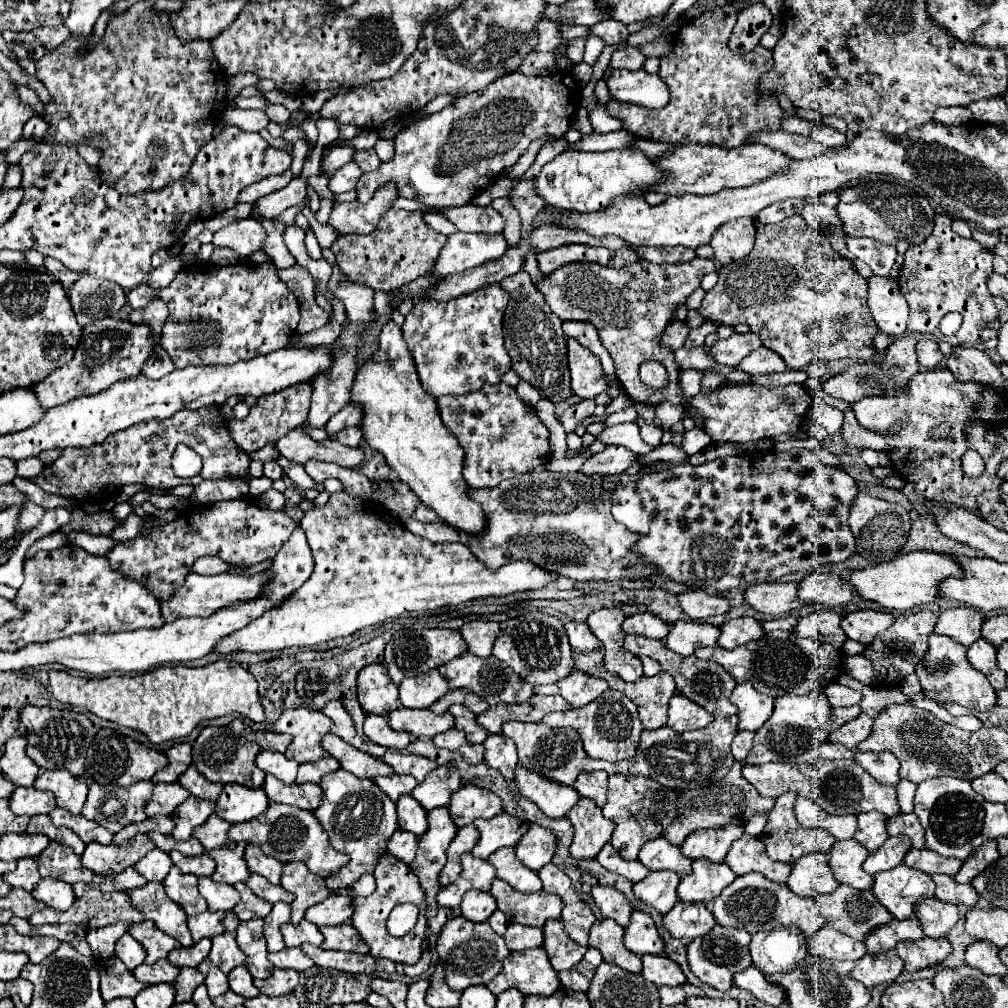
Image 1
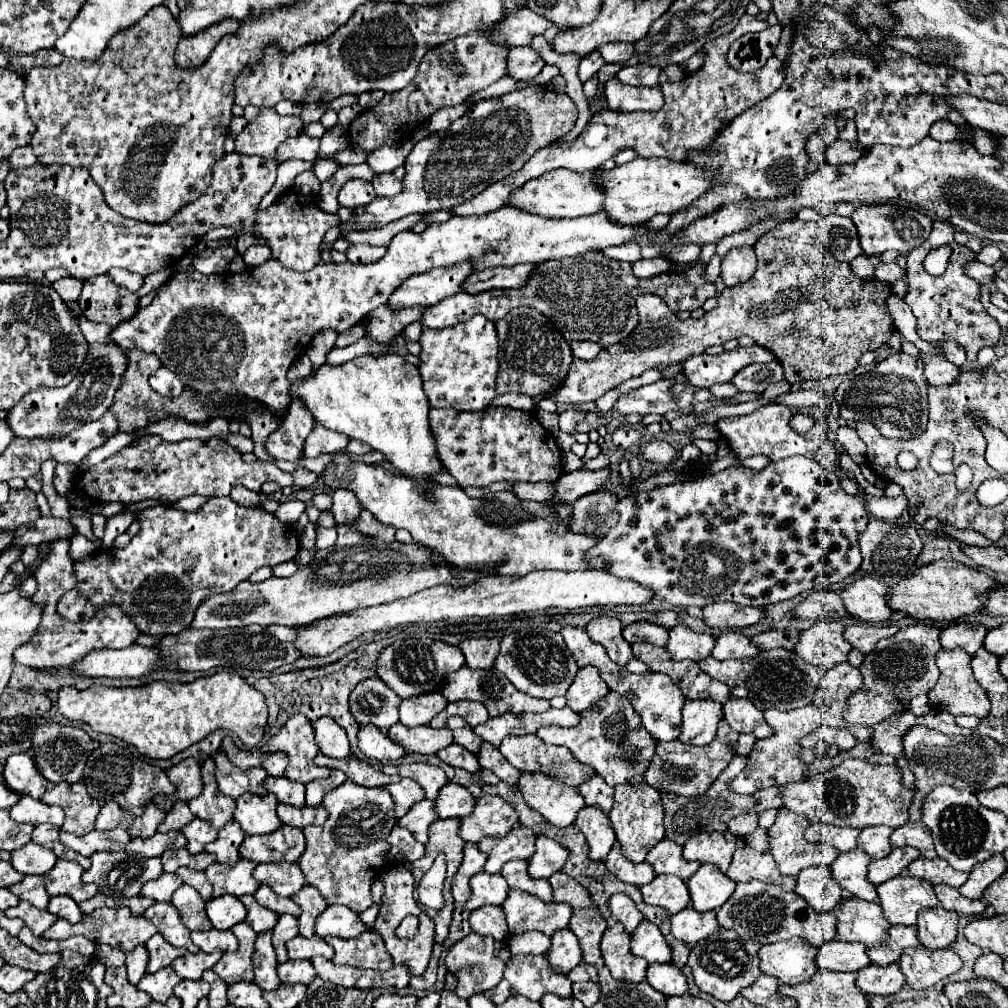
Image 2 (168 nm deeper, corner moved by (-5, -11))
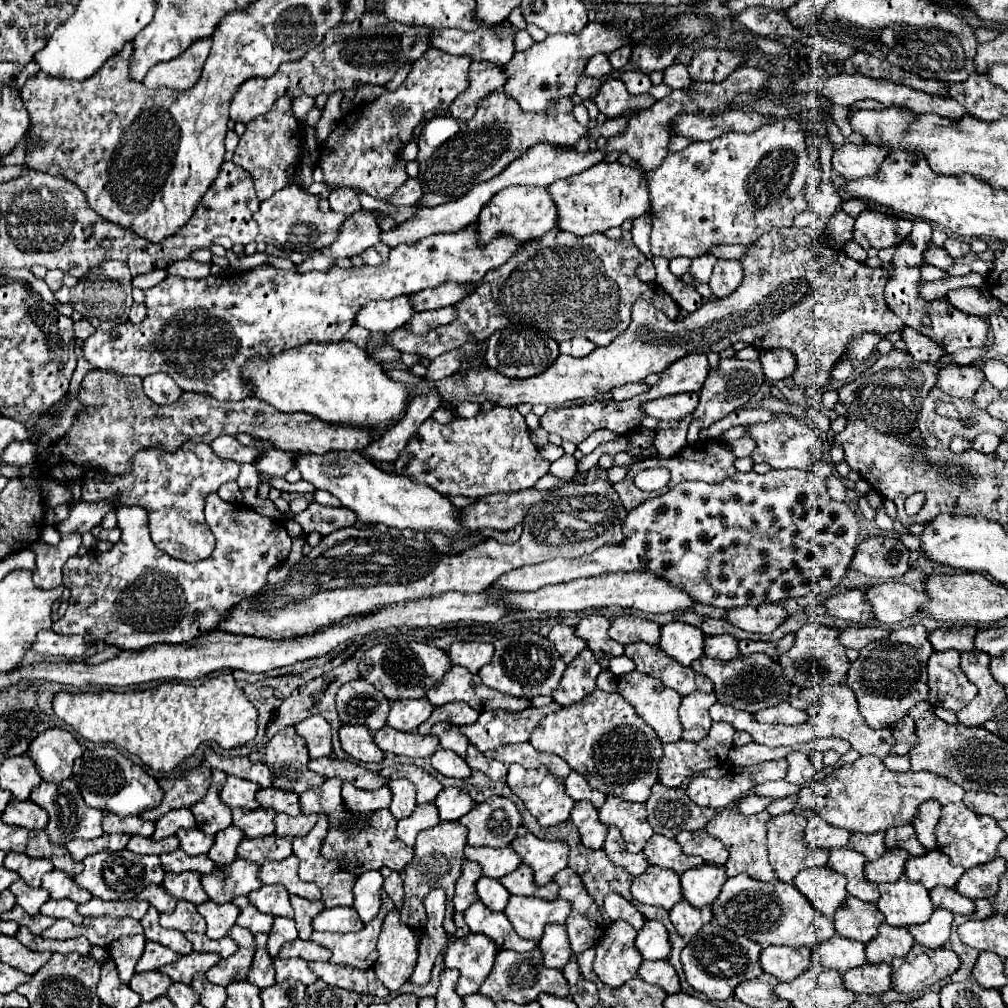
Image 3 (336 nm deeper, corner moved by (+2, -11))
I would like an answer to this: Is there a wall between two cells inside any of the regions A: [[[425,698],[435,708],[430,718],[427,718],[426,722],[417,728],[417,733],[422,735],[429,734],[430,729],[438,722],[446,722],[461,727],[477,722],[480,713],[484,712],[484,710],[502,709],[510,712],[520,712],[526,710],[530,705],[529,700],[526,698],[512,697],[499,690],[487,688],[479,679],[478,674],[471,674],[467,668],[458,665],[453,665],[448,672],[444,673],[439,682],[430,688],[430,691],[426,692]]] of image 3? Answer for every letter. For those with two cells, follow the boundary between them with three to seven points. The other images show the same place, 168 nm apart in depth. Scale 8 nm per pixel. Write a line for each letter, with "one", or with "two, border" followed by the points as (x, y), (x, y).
A: two, border (435, 707), (449, 701), (458, 700), (467, 703), (479, 713)

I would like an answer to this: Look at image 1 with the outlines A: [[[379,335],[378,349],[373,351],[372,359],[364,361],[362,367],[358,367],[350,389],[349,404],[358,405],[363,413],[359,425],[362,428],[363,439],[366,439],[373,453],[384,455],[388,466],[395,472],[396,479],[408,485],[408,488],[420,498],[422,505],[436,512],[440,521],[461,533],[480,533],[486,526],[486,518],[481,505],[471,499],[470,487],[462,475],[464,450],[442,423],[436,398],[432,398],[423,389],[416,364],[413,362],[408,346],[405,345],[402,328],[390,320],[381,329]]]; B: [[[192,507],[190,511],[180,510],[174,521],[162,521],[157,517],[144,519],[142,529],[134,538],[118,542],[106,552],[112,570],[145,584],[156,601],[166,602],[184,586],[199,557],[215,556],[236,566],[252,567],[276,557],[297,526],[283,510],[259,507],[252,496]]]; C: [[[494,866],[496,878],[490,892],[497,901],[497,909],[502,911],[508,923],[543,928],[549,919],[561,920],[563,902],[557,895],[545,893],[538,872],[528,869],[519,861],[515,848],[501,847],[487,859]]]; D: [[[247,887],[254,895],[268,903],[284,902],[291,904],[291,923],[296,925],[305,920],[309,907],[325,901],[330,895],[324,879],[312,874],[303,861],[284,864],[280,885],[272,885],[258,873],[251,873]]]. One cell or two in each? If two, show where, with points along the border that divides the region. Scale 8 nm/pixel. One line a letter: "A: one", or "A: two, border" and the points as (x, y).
A: one
B: one
C: two, border (496, 878), (505, 880), (513, 888), (521, 892), (542, 890)
D: two, border (279, 885), (294, 897), (291, 904)

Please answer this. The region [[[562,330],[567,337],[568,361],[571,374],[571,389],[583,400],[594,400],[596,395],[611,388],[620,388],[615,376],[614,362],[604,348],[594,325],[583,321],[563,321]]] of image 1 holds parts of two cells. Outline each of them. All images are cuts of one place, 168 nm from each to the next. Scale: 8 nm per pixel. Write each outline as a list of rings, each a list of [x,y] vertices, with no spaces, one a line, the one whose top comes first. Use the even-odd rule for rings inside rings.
[[[563,321],[562,330],[567,338],[578,341],[578,344],[583,345],[600,359],[606,375],[615,376],[612,357],[600,342],[598,331],[594,325],[583,321]]]
[[[567,338],[568,361],[571,374],[571,389],[583,400],[594,400],[596,395],[611,388],[620,388],[616,376],[606,375],[600,359],[590,350]]]

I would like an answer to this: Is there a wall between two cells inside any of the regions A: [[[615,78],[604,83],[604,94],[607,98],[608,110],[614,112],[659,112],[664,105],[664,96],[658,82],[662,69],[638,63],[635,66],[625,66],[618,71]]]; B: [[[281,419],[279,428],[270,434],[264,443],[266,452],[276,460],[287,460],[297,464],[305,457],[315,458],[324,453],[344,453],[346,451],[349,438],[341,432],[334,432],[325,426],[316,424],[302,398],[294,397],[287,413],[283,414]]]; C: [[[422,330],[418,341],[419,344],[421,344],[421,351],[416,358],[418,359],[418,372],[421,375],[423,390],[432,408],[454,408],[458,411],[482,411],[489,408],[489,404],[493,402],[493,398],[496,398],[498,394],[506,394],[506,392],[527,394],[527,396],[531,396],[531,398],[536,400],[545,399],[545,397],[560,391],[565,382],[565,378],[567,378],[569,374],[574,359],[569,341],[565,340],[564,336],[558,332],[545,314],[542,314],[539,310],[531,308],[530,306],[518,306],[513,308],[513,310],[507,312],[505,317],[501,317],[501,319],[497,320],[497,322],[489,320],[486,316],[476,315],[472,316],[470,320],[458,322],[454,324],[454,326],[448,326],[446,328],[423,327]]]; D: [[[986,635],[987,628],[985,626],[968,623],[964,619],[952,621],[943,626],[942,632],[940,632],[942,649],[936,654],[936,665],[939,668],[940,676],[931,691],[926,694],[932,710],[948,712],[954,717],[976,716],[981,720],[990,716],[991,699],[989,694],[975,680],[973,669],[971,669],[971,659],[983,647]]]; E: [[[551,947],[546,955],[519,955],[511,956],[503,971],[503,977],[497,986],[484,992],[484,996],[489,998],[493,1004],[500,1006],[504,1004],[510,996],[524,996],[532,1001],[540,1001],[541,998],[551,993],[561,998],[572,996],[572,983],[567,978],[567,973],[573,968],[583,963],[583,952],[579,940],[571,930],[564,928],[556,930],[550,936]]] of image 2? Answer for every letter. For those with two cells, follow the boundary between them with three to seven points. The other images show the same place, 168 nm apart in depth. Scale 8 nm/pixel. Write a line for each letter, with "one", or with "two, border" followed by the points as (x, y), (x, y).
A: two, border (616, 77), (624, 83), (631, 85), (658, 85)
B: two, border (315, 423), (304, 442), (303, 453), (306, 456)
C: two, border (495, 322), (498, 348), (495, 388), (498, 393)
D: two, border (942, 649), (960, 647), (971, 657)
E: two, border (546, 955), (545, 957), (549, 965), (555, 971), (566, 975)

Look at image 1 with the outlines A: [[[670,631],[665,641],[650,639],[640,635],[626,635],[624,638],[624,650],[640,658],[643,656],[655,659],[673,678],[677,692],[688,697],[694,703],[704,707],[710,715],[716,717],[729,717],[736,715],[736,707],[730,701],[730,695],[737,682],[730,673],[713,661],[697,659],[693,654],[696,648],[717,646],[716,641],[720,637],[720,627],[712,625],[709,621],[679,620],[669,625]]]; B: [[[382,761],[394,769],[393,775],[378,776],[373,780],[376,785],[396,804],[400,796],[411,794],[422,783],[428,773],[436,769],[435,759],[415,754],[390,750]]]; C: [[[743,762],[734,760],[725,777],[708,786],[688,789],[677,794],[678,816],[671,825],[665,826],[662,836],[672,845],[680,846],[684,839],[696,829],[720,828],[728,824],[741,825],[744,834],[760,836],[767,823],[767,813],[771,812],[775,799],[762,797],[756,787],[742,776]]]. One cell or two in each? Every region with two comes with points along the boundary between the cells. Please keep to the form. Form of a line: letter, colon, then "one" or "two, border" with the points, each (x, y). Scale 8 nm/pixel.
A: two, border (664, 641), (664, 645), (669, 650), (684, 656), (692, 655)
B: two, border (394, 772), (410, 775), (418, 783)
C: two, border (766, 814), (764, 812), (756, 812), (742, 825)

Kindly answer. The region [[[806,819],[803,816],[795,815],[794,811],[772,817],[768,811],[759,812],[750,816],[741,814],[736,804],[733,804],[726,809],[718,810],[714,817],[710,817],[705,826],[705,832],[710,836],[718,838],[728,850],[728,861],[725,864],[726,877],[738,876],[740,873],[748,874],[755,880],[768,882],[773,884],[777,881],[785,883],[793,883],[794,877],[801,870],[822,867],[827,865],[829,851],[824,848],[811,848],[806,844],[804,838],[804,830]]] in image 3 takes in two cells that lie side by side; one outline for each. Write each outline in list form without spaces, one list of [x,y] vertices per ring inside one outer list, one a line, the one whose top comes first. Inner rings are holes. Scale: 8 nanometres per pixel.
[[[736,804],[726,809],[718,810],[714,817],[710,817],[705,826],[705,832],[718,838],[728,850],[728,861],[725,864],[726,877],[748,874],[755,880],[773,884],[777,882],[774,868],[768,861],[767,829],[772,815],[768,811],[759,812],[750,816],[741,814]]]
[[[794,811],[771,818],[767,829],[768,861],[774,868],[777,881],[793,883],[801,870],[827,865],[829,851],[824,848],[811,848],[806,844],[804,830],[806,819],[795,815]]]

